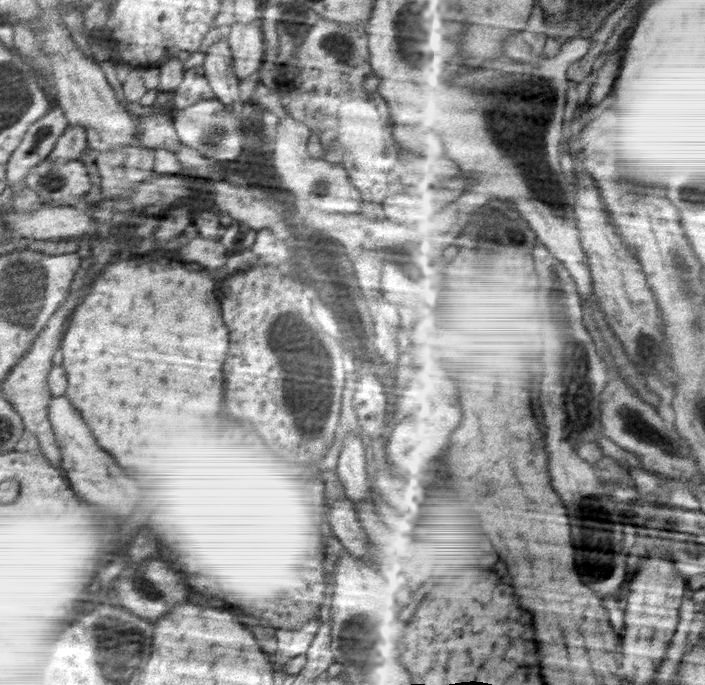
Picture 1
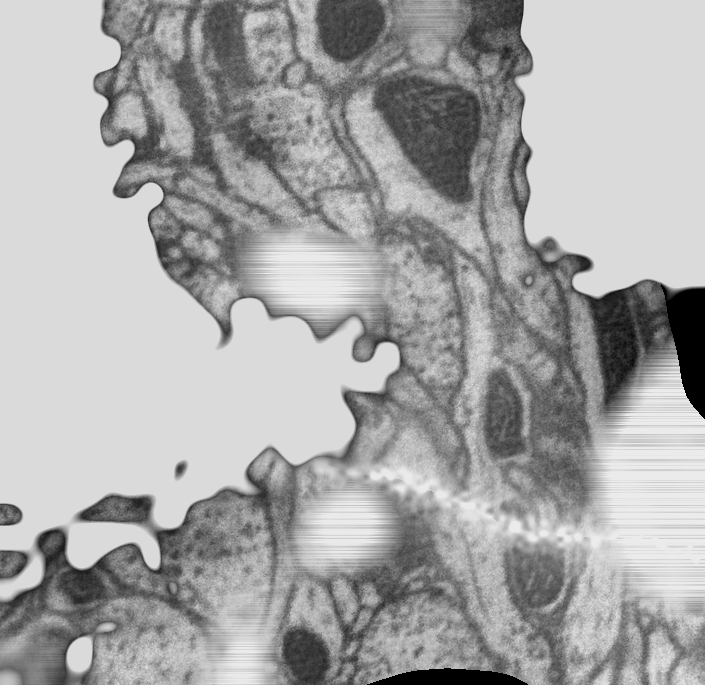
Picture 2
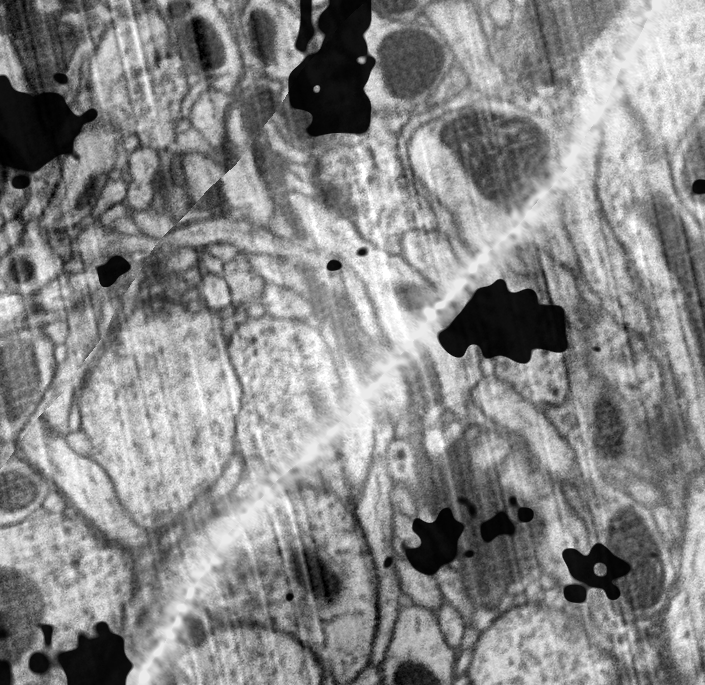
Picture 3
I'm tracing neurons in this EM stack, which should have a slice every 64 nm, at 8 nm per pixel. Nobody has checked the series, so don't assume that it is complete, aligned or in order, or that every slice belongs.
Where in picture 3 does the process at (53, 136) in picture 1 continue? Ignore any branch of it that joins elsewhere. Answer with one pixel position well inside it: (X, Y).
(10, 236)

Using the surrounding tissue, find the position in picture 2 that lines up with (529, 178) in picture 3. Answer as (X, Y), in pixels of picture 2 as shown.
(455, 144)

